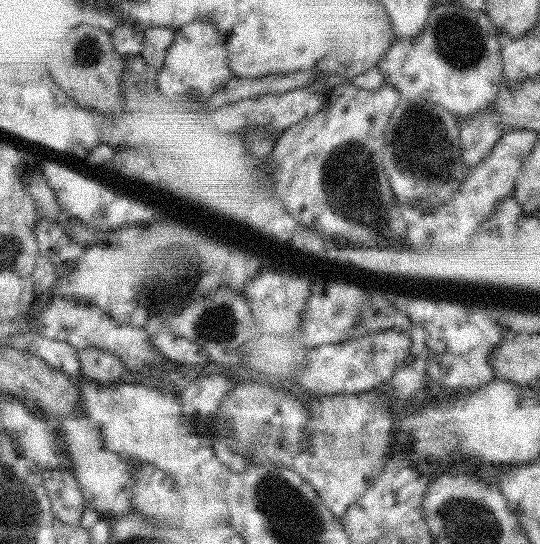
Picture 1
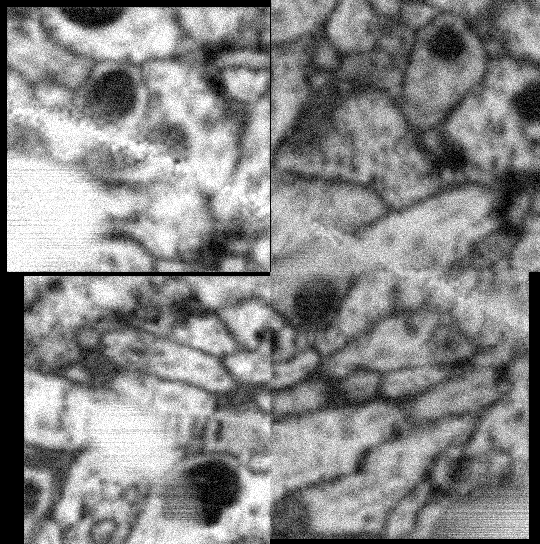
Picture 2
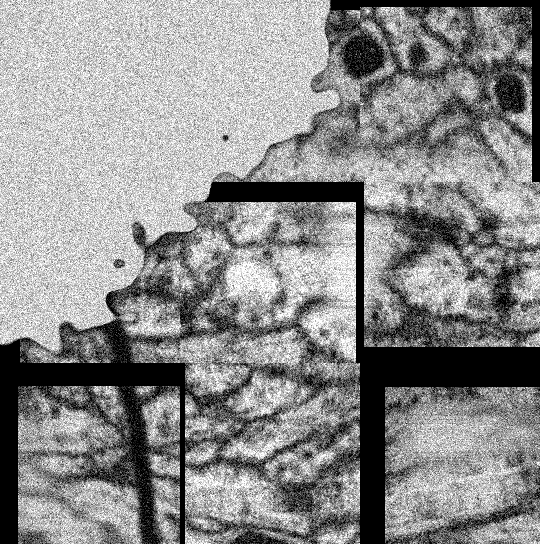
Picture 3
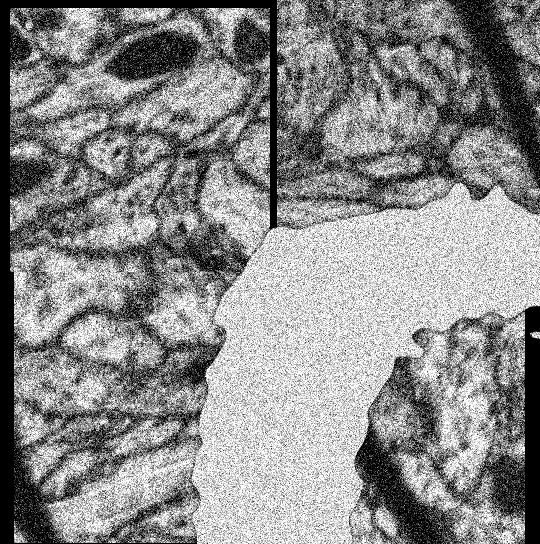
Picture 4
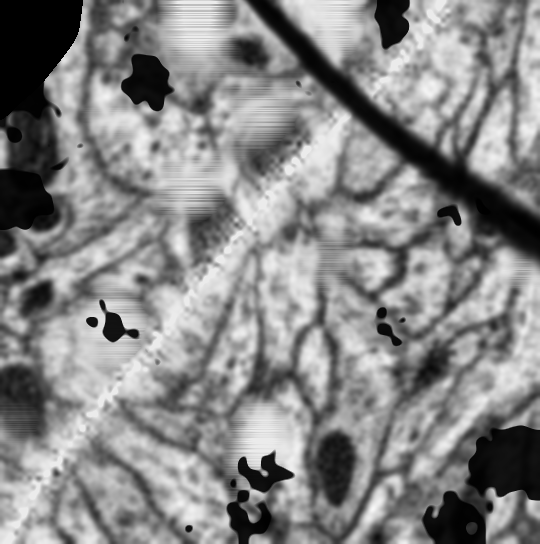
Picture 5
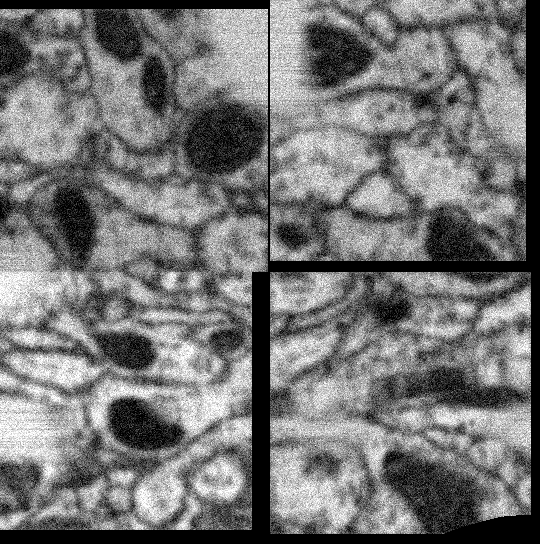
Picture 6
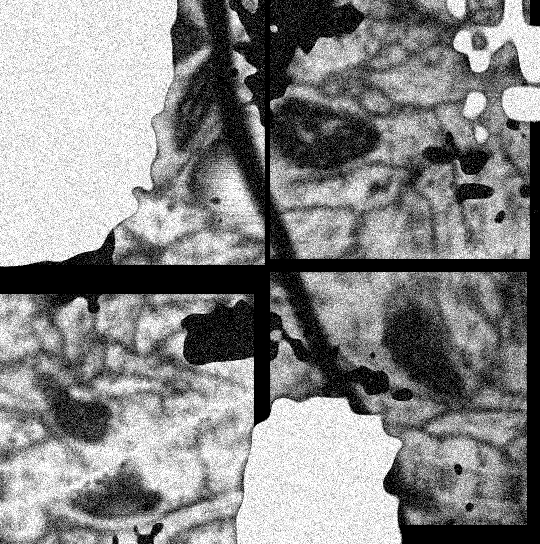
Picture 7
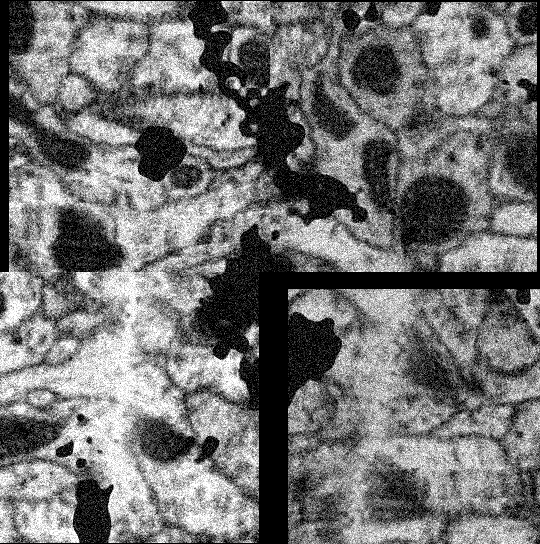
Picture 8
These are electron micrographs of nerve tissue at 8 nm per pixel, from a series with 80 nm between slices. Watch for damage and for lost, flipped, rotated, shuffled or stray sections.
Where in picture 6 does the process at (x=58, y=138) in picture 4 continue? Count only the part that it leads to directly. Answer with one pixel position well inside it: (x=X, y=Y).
(x=355, y=1)

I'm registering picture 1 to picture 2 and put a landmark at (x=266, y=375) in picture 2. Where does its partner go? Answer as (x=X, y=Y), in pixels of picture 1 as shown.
(x=246, y=355)

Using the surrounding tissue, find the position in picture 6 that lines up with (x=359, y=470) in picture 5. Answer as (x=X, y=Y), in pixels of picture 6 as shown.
(x=466, y=286)

